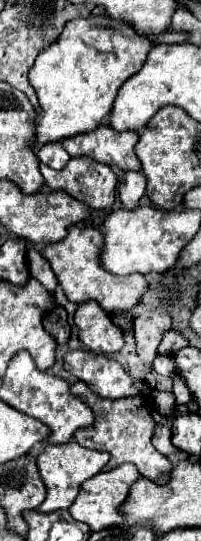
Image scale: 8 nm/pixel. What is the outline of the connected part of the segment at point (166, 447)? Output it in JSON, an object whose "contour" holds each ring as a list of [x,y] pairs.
{"contour":[[[167,419],[165,424],[155,424],[155,432],[153,432],[153,446],[161,452],[161,454],[171,454],[171,452],[179,452],[173,444],[171,444],[172,436],[172,422],[170,419]]]}

